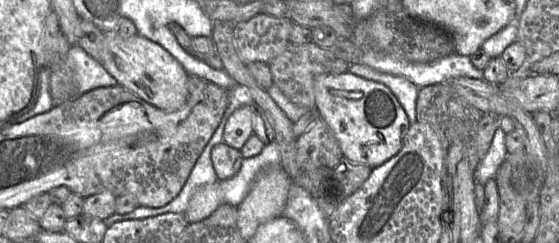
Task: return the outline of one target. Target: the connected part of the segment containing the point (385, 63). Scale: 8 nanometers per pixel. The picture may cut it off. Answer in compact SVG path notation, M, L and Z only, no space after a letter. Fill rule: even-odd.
M362 51L362 64L380 72L403 76L414 83L418 88L449 82L457 77L470 77L478 80L484 79L483 70L477 69L472 64L470 57L458 55L456 53L445 56L430 63L415 63L386 56L380 51Z

